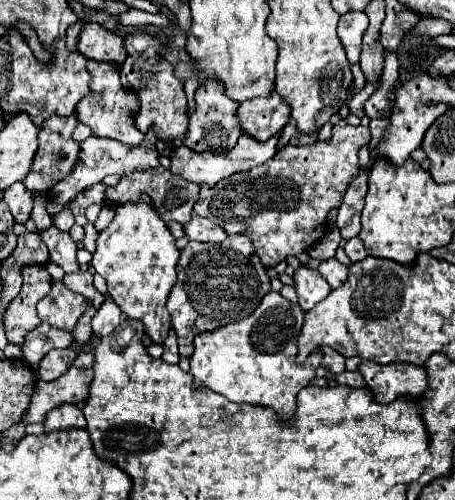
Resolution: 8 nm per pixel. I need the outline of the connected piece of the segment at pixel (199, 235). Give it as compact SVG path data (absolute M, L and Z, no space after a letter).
M193 214L193 218L183 228L185 228L185 236L189 240L197 240L197 242L223 242L227 238L227 234L221 226L213 224L207 218L201 218L197 214Z

